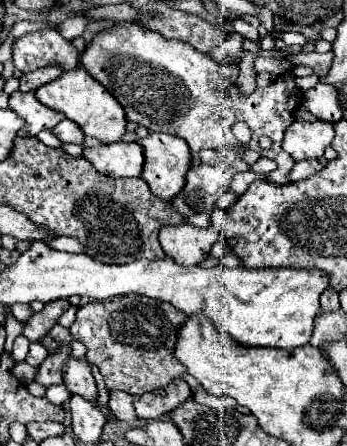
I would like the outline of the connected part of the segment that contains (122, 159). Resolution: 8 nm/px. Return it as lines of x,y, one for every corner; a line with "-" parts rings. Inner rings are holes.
109,143
83,149
83,157
91,165
109,177
139,177
143,171
143,149
137,143

